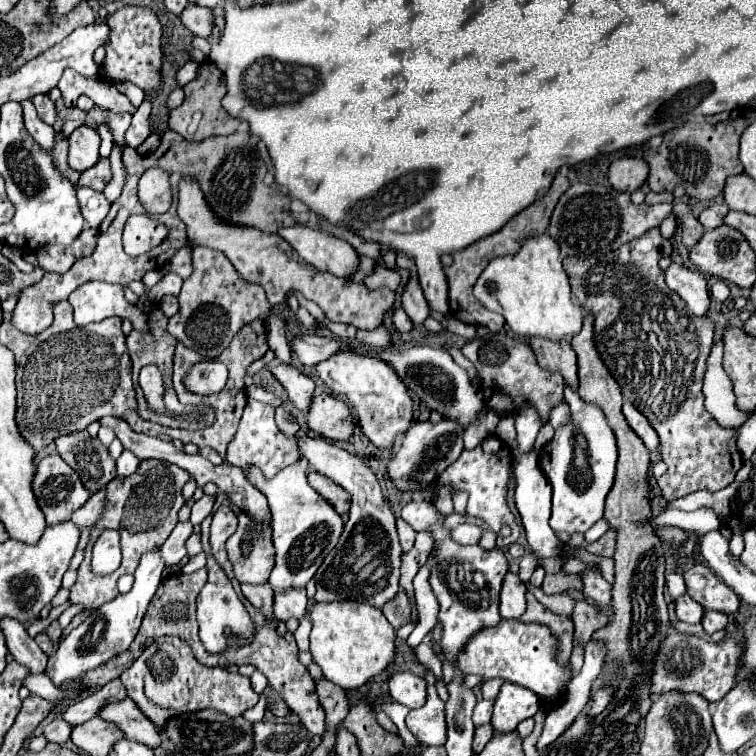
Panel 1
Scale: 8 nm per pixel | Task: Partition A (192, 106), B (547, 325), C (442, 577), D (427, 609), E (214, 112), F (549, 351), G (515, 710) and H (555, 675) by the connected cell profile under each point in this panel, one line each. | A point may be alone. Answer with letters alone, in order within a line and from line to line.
A E
B
C
D
F
G
H

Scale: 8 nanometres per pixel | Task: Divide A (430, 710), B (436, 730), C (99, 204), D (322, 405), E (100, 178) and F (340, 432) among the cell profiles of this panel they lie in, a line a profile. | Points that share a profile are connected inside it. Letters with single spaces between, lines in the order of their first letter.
A B
C
D F
E

